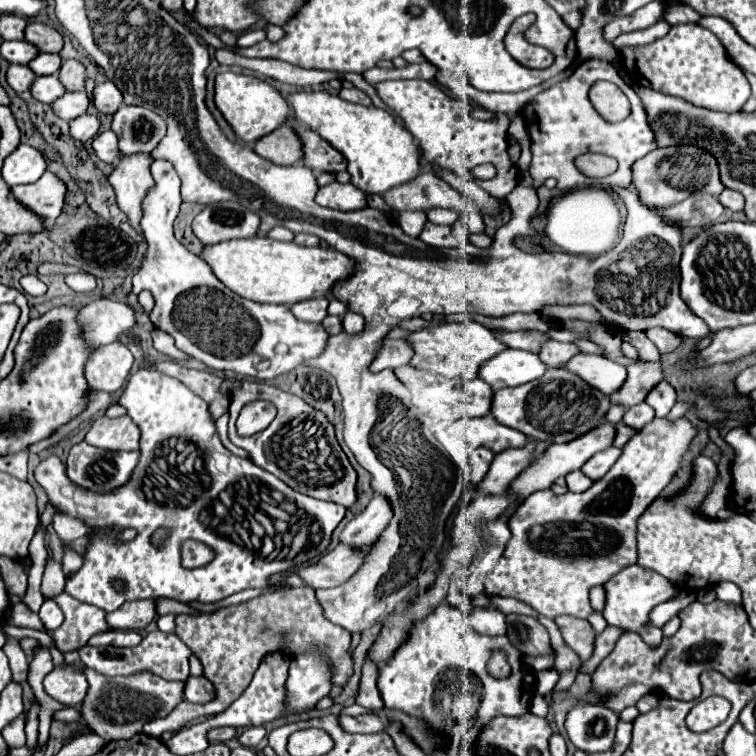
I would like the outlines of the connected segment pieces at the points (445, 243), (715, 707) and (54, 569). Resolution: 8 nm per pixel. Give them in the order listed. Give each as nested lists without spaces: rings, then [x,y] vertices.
[[[426,223],[424,231],[420,233],[420,239],[432,247],[456,247],[452,227],[444,227],[444,225]]]
[[[708,697],[696,703],[694,709],[688,713],[688,727],[692,731],[708,731],[710,727],[716,727],[726,721],[730,707],[732,705],[724,697]]]
[[[48,559],[46,571],[44,571],[44,577],[42,577],[42,585],[40,585],[44,599],[54,599],[56,595],[60,595],[64,579],[66,579],[66,575],[62,573],[62,565]]]

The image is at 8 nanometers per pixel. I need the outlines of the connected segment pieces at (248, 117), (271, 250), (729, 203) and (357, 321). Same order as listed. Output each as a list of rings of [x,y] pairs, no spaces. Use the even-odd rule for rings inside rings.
[[[218,73],[216,75],[216,95],[214,103],[232,127],[234,135],[244,141],[244,143],[254,143],[260,137],[272,133],[276,127],[288,121],[290,109],[286,99],[268,83],[252,77],[252,75],[242,75],[242,73]]]
[[[248,237],[248,239],[232,239],[232,241],[222,241],[216,245],[204,247],[200,255],[210,267],[212,273],[236,295],[256,301],[256,303],[282,303],[282,305],[292,305],[310,297],[326,297],[334,283],[338,279],[344,279],[348,273],[352,273],[354,261],[334,249],[322,249],[322,247],[300,247],[294,241],[284,243],[284,241],[272,241],[270,237]]]
[[[724,189],[720,193],[720,203],[730,209],[730,211],[742,211],[744,209],[744,195],[740,195],[740,191],[734,191],[734,189]]]
[[[348,311],[342,317],[342,327],[344,327],[346,333],[360,333],[364,329],[364,317],[356,315],[354,311]]]

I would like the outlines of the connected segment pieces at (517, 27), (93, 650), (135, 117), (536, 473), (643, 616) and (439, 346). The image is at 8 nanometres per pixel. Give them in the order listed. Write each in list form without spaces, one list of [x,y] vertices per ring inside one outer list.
[[[526,13],[522,17],[518,17],[510,31],[506,33],[506,39],[504,39],[504,45],[506,45],[506,51],[522,65],[530,67],[530,69],[546,69],[548,65],[552,65],[554,61],[554,55],[542,47],[534,47],[530,45],[526,39],[524,39],[524,29],[528,29],[534,21],[534,13]]]
[[[152,631],[148,633],[140,645],[132,647],[132,649],[118,649],[118,647],[92,647],[92,645],[84,645],[82,649],[78,649],[80,653],[80,661],[84,663],[84,667],[94,669],[102,675],[114,677],[114,675],[132,675],[138,671],[150,671],[154,675],[160,675],[162,679],[168,681],[186,681],[190,675],[190,667],[188,667],[188,657],[190,657],[190,649],[176,637],[170,633],[162,633],[162,631]]]
[[[122,105],[114,113],[112,131],[118,135],[120,157],[128,157],[150,153],[166,135],[166,123],[150,109]]]
[[[602,423],[600,427],[594,427],[592,431],[588,431],[586,435],[580,435],[580,437],[574,439],[574,441],[560,443],[560,445],[558,445],[558,443],[556,443],[556,445],[550,445],[550,447],[546,449],[546,453],[542,453],[542,457],[536,459],[536,463],[534,463],[532,467],[524,469],[524,471],[518,475],[518,479],[512,481],[510,493],[518,493],[518,495],[524,499],[528,493],[534,493],[536,489],[548,489],[558,477],[568,475],[568,473],[574,471],[574,469],[580,469],[594,453],[608,449],[608,447],[612,445],[614,437],[616,437],[616,427],[614,427],[612,423]]]
[[[630,565],[622,569],[614,577],[610,577],[602,587],[606,591],[606,605],[602,615],[608,621],[608,625],[616,625],[626,631],[636,631],[640,633],[643,641],[646,641],[646,645],[658,647],[662,643],[662,629],[648,625],[648,613],[658,603],[672,599],[676,595],[676,587],[672,587],[672,583],[662,575],[658,575],[656,571],[650,571],[638,565]]]
[[[464,321],[464,323],[442,323],[442,325],[430,325],[428,329],[418,329],[410,335],[406,335],[406,343],[414,349],[414,357],[410,359],[410,365],[416,369],[424,369],[442,377],[462,377],[462,379],[474,379],[478,377],[478,367],[482,361],[494,357],[496,353],[504,351],[504,343],[494,339],[492,331],[476,321]]]

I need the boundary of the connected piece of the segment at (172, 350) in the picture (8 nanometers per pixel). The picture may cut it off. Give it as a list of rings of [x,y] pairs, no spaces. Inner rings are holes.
[[[156,327],[152,329],[152,341],[154,341],[154,349],[158,349],[160,353],[172,357],[174,361],[188,361],[190,359],[184,351],[180,351],[174,345],[174,341],[172,341],[172,337],[168,337],[168,333],[164,333],[164,331],[156,329]]]

